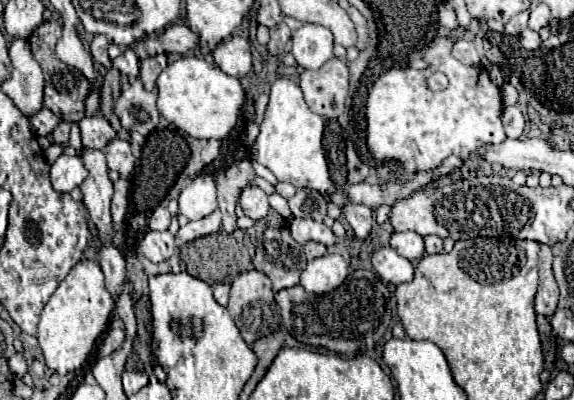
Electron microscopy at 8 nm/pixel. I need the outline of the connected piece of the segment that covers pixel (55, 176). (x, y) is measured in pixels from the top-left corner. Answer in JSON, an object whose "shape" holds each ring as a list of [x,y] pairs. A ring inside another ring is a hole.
{"shape":[[[62,154],[50,168],[50,180],[56,192],[72,192],[86,180],[86,176],[88,170],[84,168],[80,156]]]}

